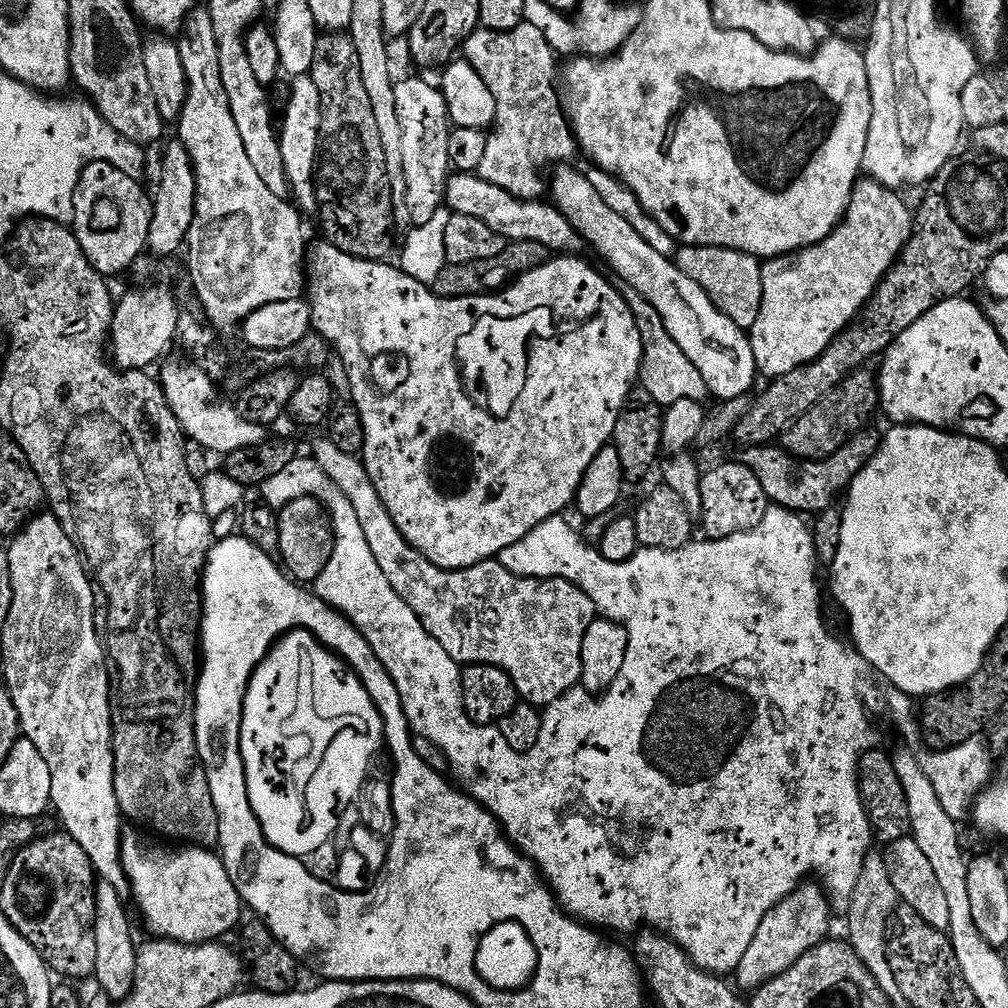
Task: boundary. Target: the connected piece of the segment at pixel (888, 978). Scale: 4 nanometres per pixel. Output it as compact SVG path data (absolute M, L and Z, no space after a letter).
M876 850L869 852L862 868L862 875L858 878L858 886L854 886L854 898L846 913L848 919L846 940L862 958L866 968L874 974L880 989L893 998L900 996L900 990L898 982L894 982L894 970L890 970L888 938L890 925L901 904L900 896L895 892L894 884L890 880L890 871L887 869L885 857Z

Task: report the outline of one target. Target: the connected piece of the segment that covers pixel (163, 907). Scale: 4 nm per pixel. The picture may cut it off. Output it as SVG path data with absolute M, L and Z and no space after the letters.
M125 831L120 838L120 861L128 875L130 896L136 899L145 922L156 931L153 933L157 937L177 940L180 944L210 944L224 938L236 923L241 923L242 901L223 859L215 851L199 846L164 844L151 844L136 832Z

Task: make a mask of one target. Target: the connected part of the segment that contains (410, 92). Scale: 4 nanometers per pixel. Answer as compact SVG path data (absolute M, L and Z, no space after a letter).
M396 80L394 102L398 102L398 123L402 125L402 170L406 178L406 198L404 205L408 208L408 218L413 225L430 222L440 208L445 207L450 179L448 162L448 133L450 121L448 118L448 103L443 91L424 80Z

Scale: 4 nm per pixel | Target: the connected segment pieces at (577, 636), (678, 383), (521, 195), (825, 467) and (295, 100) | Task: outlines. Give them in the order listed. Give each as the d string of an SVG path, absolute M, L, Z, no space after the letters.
M322 436L314 446L313 459L319 462L322 470L337 486L342 489L354 510L358 513L358 522L362 522L362 530L366 533L366 542L370 542L370 550L378 566L382 566L382 574L386 574L386 582L394 586L394 590L418 614L422 626L438 642L442 642L442 650L454 658L461 666L469 664L489 664L500 668L514 682L519 699L533 706L547 706L560 700L568 691L580 684L582 674L582 638L586 638L586 630L598 613L594 602L577 584L565 580L535 580L532 576L510 574L499 559L484 560L469 568L459 568L456 572L447 572L444 568L434 566L394 526L394 518L386 508L376 486L364 468L363 461L355 455L342 452L331 440Z
M625 287L623 294L624 301L630 306L638 330L642 334L644 357L640 363L638 380L648 391L650 398L654 398L654 402L658 402L662 406L683 400L707 401L710 393L702 374L698 374L698 366L694 366L694 362L690 362L690 358L686 358L686 354L682 354L678 342L674 342L674 338L670 338L670 334L666 334L666 326L658 314L658 310L654 310L654 306L650 306L650 302L646 302L646 298L642 298L642 294L638 294L638 290Z
M525 22L509 32L492 32L489 28L477 28L468 35L462 56L476 71L478 78L482 78L482 82L490 86L490 94L494 94L496 103L496 122L488 137L486 158L482 158L478 175L520 200L539 201L543 197L540 195L543 192L545 195L546 192L544 167L547 164L560 166L565 162L572 162L576 152L578 156L576 133L572 130L569 113L564 104L560 105L562 92L558 87L558 68L556 72L557 53L553 52L538 26L530 26Z
M869 426L856 436L850 437L838 451L825 460L798 460L789 456L780 446L745 447L738 460L750 470L754 470L754 478L762 482L762 490L766 490L773 505L801 514L824 512L836 499L839 501L847 493L854 478L858 478L858 474L867 466L870 458L874 458L874 454L880 449L881 439L881 429Z
M311 75L297 76L291 81L292 93L288 96L288 109L284 112L284 128L279 129L278 139L282 150L284 172L288 175L287 187L296 195L295 203L305 213L315 213L318 208L316 198L316 166L320 155L320 111L322 102L318 86L314 86Z

